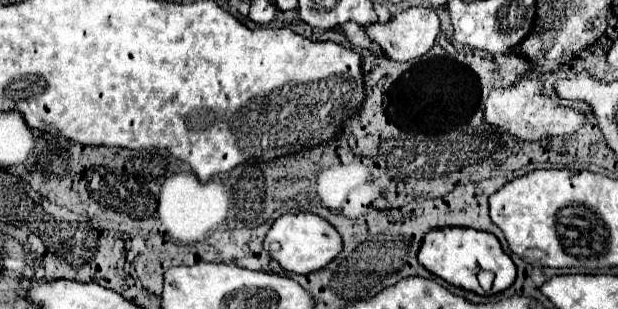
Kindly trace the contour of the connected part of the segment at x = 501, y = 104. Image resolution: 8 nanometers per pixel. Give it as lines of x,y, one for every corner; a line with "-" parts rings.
529,79
521,81
511,89
495,89
487,97
485,111
483,111
483,121
489,123
491,127
497,127
501,131
507,131
519,139
525,141
537,141
545,139
551,135
567,135
575,133
583,123
585,117
573,109
559,107
551,103
549,97
541,95
541,81
539,79

